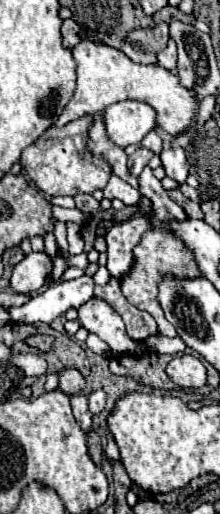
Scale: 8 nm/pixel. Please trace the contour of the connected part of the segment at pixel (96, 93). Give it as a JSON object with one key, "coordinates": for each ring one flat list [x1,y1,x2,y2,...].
{"coordinates":[[82,38,72,48,74,60,78,64,76,74,76,92,72,100,66,104,62,114,56,120,56,126,64,126,84,114,96,114,106,110,112,102,120,102,126,98,146,100,158,112,158,126,168,130,172,136,184,134,192,128,194,118,198,116,200,100,192,88,182,86,180,78,170,70,156,64,136,64,122,50,112,46,96,46,94,42]]}

